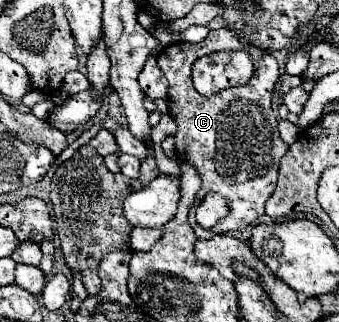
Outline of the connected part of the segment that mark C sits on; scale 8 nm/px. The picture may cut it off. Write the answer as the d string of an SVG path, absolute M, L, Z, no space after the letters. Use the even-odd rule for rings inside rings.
M219 28L211 30L199 44L175 42L165 46L157 56L157 66L169 82L169 114L177 122L175 132L175 152L177 158L195 166L201 176L201 188L195 196L195 204L189 212L189 224L197 238L211 238L215 234L243 230L265 214L265 202L275 190L279 160L287 152L285 144L277 132L277 118L271 108L271 98L275 82L279 78L277 60L267 52L257 52L253 48L255 72L245 86L225 88L213 96L203 96L191 86L191 66L197 54L206 56L211 52L241 48L241 40L233 36L231 30ZM209 192L217 192L229 202L229 214L213 228L201 228L195 220L195 210L201 198Z

